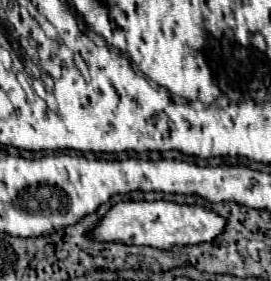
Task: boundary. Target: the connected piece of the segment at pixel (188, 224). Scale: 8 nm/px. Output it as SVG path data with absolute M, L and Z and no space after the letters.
M167 200L157 202L119 202L115 204L103 218L103 222L93 230L93 238L107 242L123 242L123 244L139 244L153 246L159 250L169 250L173 246L201 244L217 238L227 226L227 220L205 206L187 206Z

